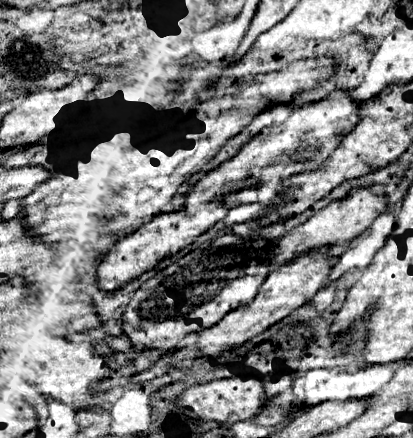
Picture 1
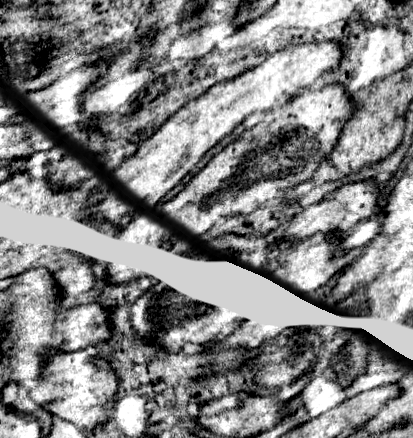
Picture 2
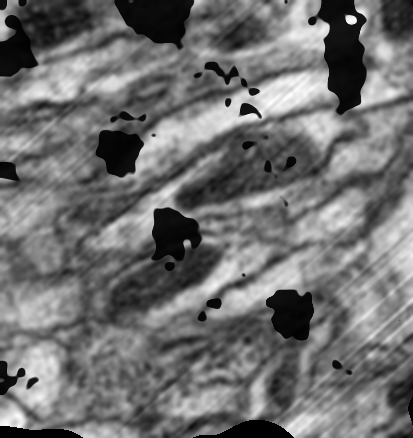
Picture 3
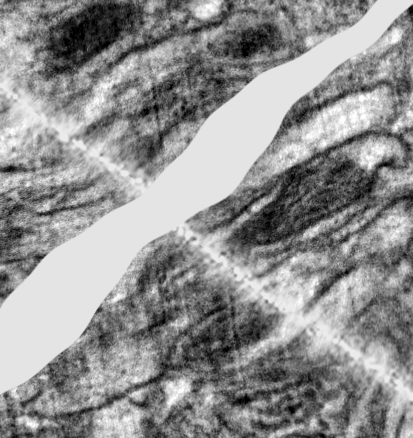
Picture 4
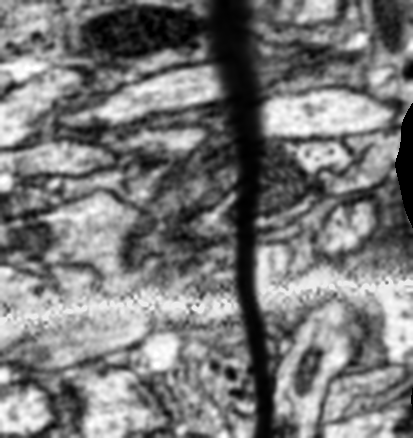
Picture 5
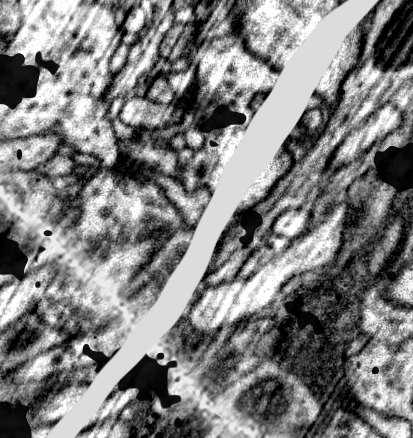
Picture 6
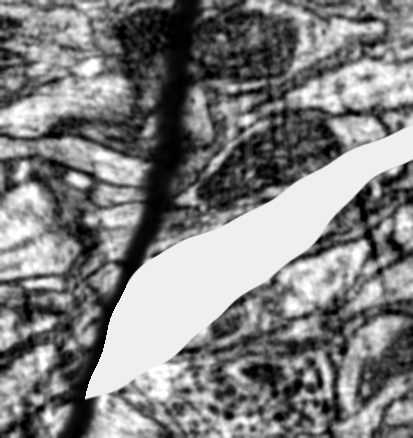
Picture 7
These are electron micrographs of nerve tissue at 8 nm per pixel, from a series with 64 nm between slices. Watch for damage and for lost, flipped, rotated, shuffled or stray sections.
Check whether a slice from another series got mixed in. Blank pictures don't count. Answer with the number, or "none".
6

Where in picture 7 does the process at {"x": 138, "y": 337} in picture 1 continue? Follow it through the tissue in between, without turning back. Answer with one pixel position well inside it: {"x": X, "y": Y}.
{"x": 316, "y": 284}

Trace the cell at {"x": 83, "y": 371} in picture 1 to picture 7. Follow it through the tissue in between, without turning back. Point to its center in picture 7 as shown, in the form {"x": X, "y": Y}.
{"x": 116, "y": 429}

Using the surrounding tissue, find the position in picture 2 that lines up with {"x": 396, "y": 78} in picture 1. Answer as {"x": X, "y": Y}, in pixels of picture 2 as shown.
{"x": 381, "y": 73}

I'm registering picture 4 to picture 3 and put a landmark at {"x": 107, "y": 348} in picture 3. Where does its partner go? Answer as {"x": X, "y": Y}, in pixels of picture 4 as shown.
{"x": 181, "y": 403}

